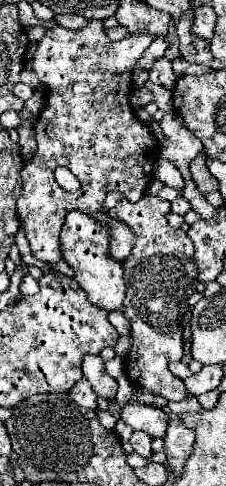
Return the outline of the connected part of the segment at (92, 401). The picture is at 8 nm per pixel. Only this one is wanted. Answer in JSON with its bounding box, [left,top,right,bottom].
[68,380,96,410]

